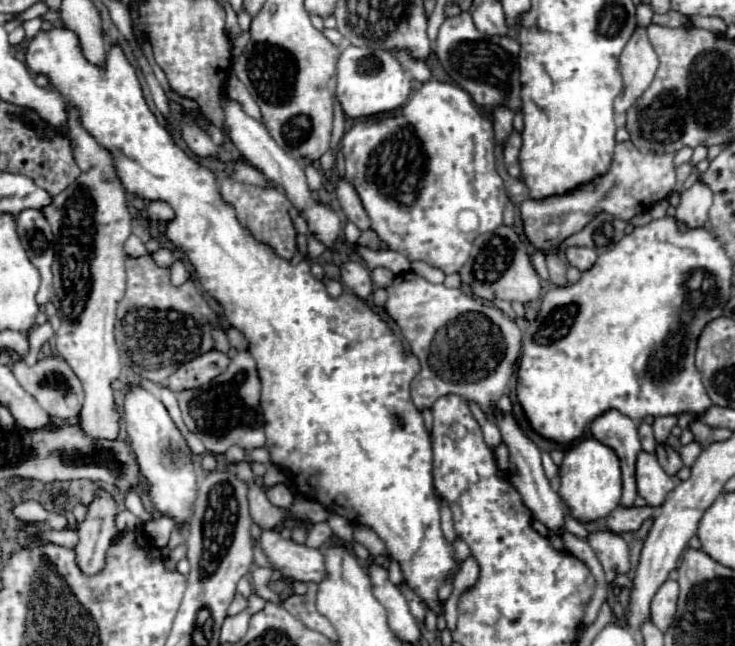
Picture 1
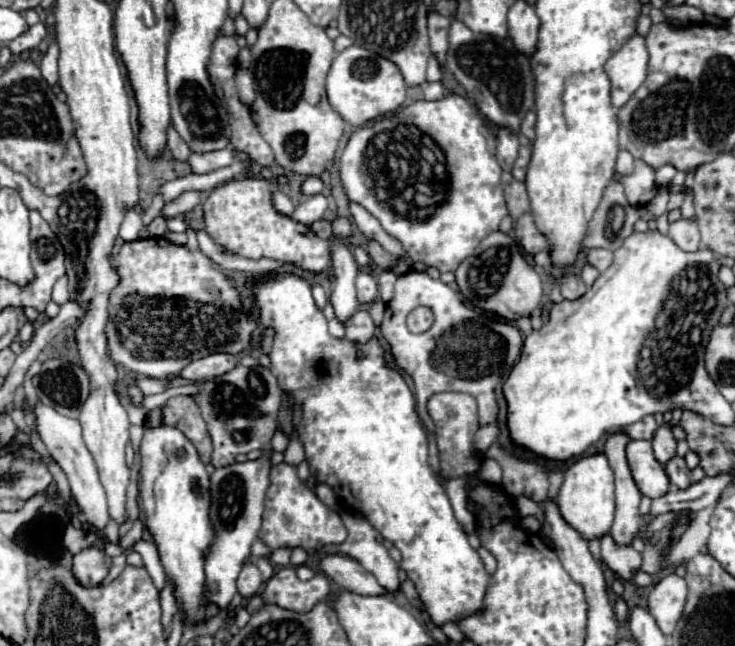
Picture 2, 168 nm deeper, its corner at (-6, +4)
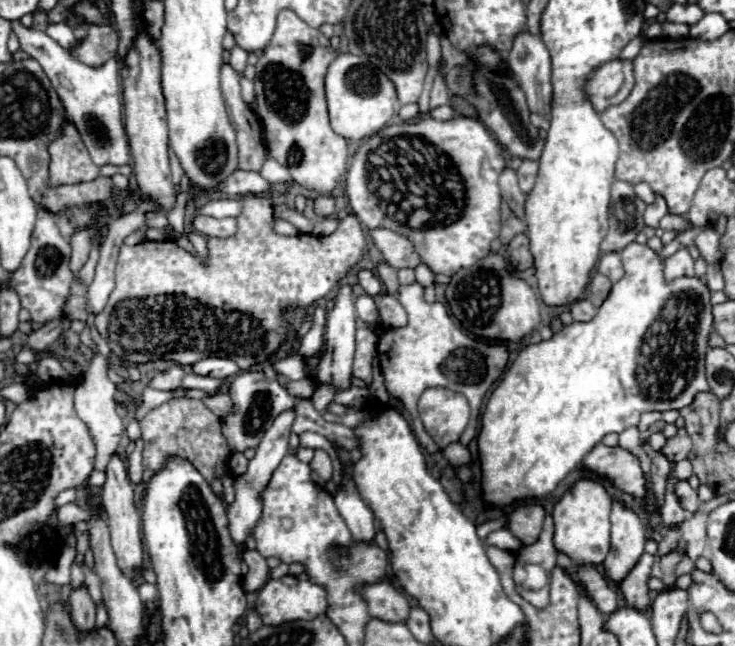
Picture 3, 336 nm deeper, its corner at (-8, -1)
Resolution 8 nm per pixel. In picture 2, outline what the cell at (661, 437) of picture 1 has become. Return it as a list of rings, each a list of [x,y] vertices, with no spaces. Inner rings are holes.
[[[660,426],[654,434],[652,440],[652,448],[656,454],[656,460],[664,466],[668,462],[668,458],[672,458],[676,454],[676,440],[672,436],[672,428],[668,426]]]

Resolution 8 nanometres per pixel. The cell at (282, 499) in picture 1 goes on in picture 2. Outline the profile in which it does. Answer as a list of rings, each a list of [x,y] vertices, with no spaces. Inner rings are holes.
[[[278,464],[270,470],[270,486],[266,490],[266,508],[264,508],[264,522],[260,530],[260,540],[264,540],[270,548],[282,546],[302,546],[306,550],[322,548],[328,544],[342,544],[346,538],[346,528],[342,518],[326,508],[318,496],[298,480],[296,466]]]

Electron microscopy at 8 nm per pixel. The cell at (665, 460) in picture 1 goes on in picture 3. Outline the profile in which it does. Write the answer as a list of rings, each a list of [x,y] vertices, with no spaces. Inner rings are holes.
[[[678,481],[676,485],[676,495],[678,495],[678,501],[682,503],[682,507],[690,513],[696,513],[698,507],[700,507],[700,499],[696,495],[696,491],[688,485],[688,481]]]

